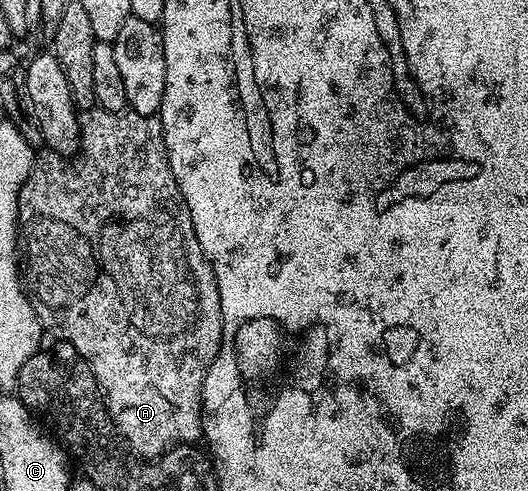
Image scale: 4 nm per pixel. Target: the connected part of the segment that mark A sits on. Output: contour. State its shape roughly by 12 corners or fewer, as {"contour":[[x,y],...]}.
{"contour":[[79,112],[22,286],[112,445],[201,438],[224,332],[159,118]]}

